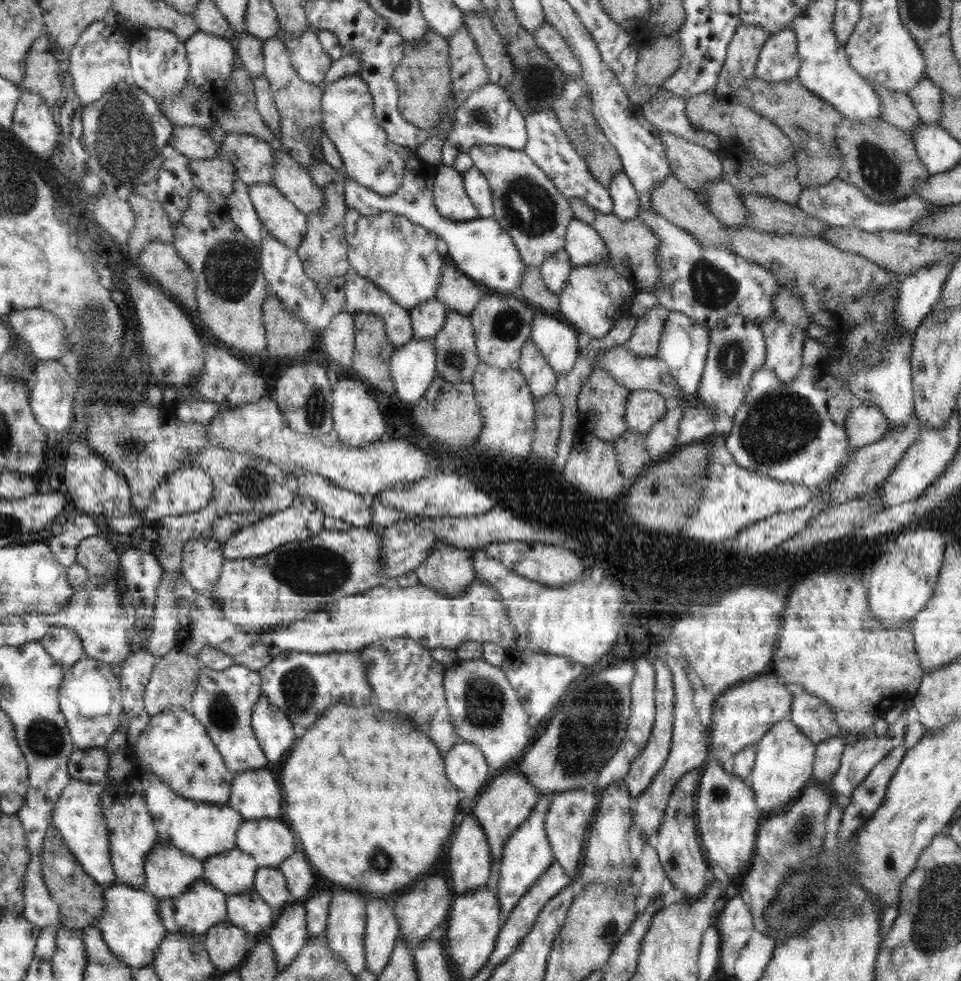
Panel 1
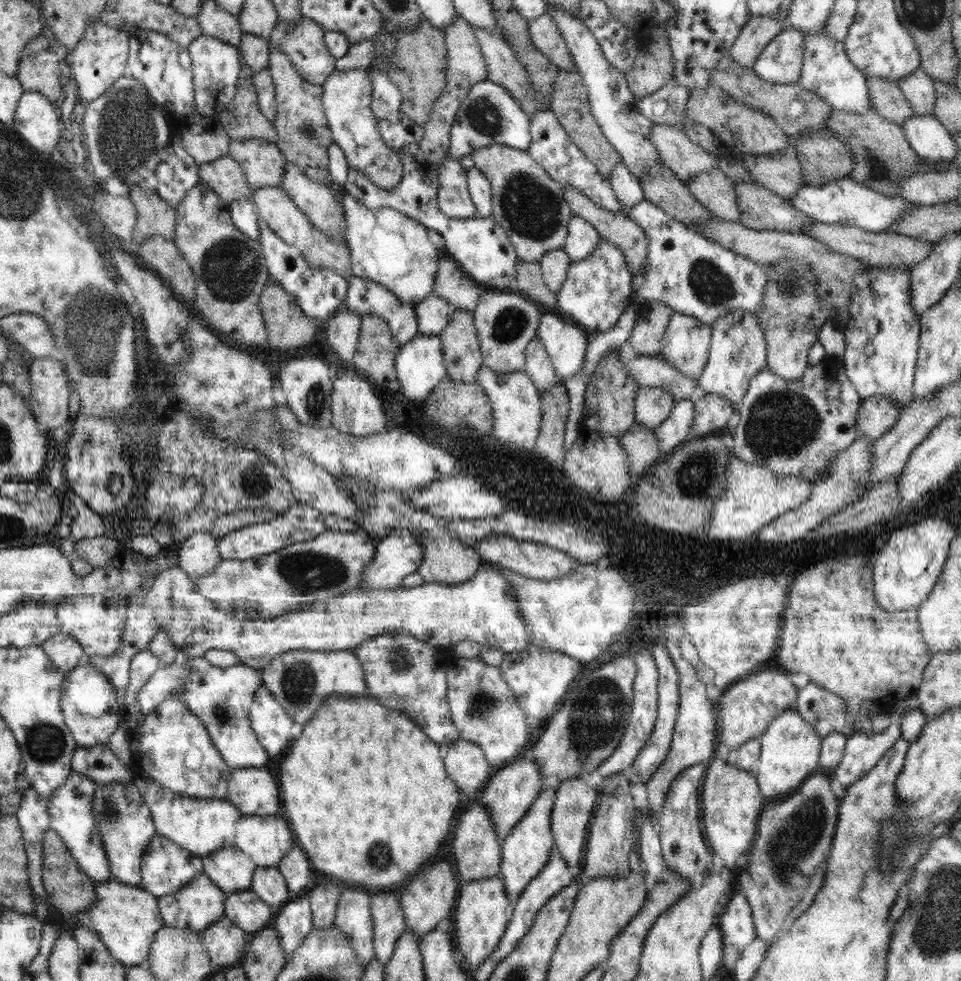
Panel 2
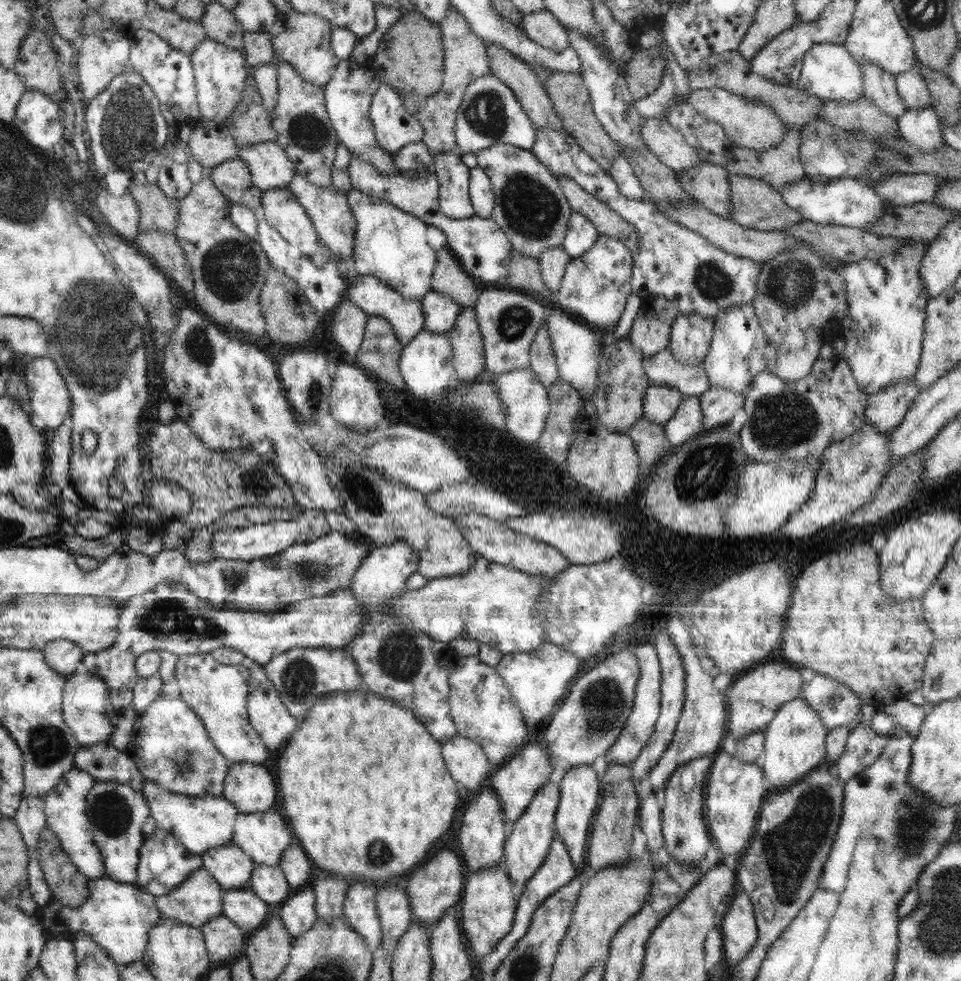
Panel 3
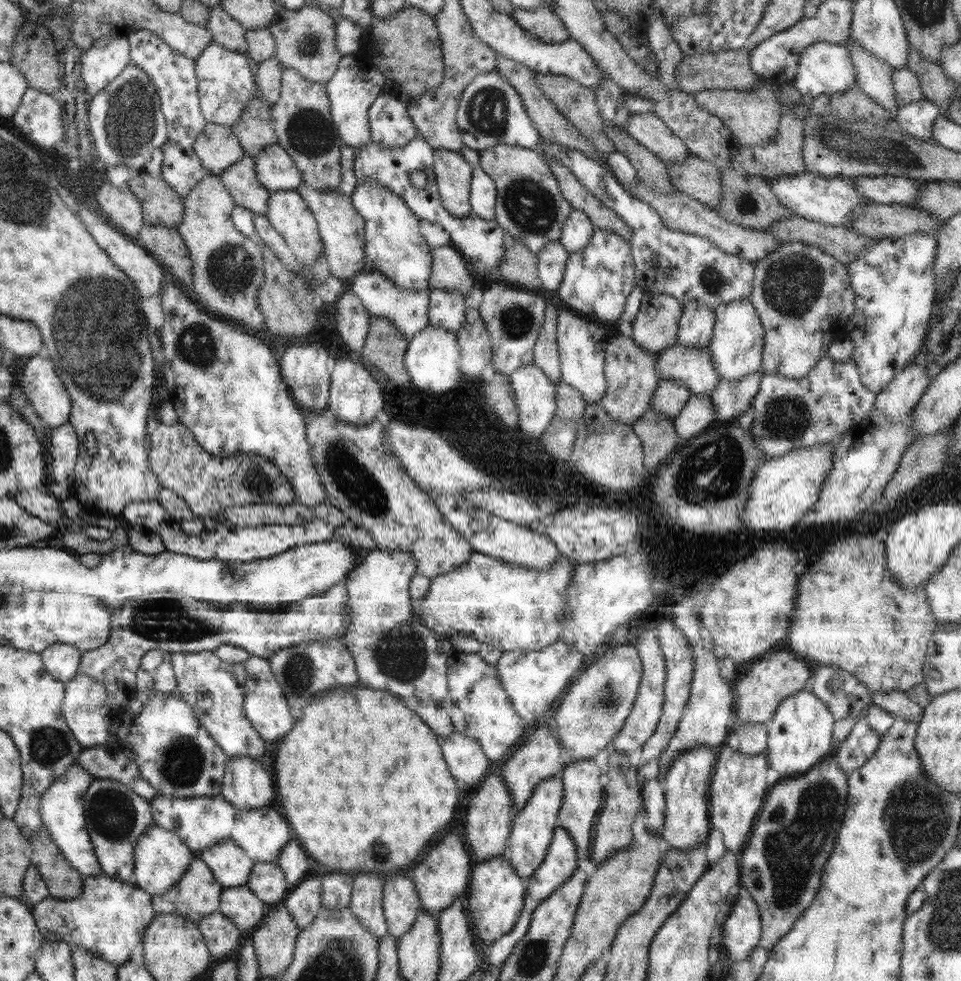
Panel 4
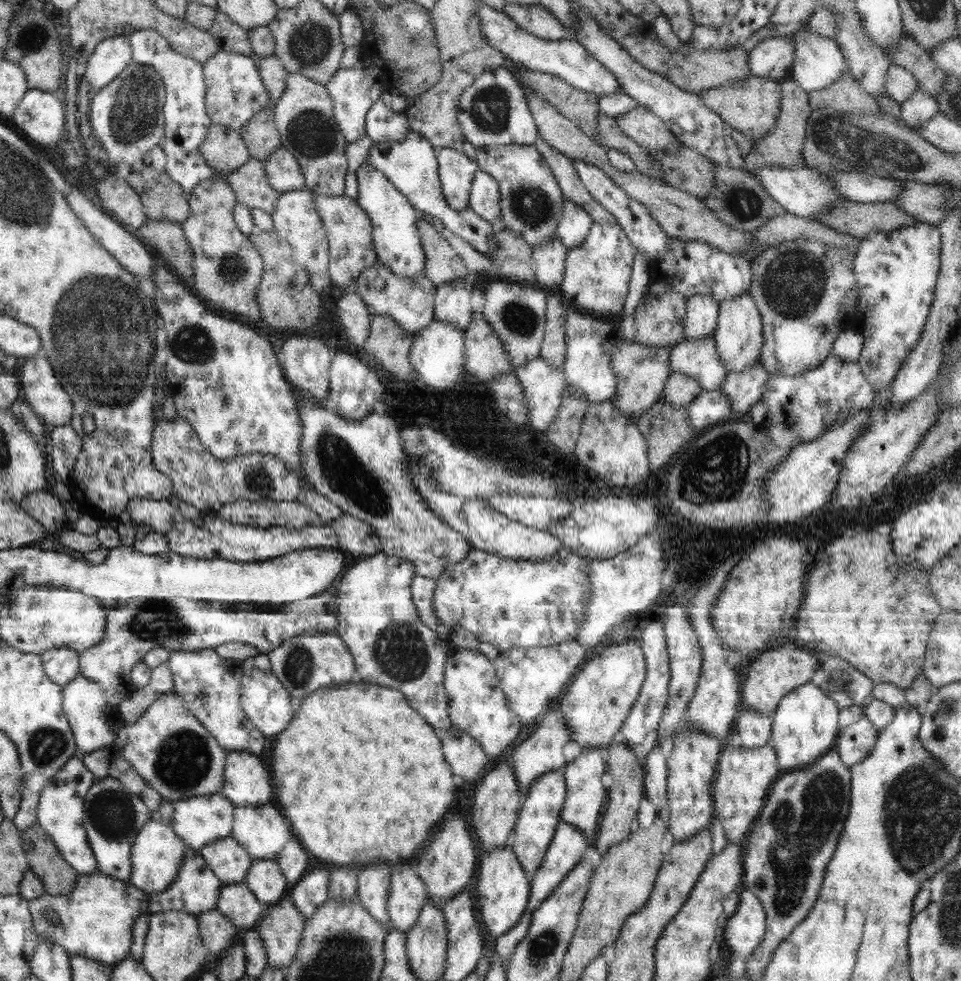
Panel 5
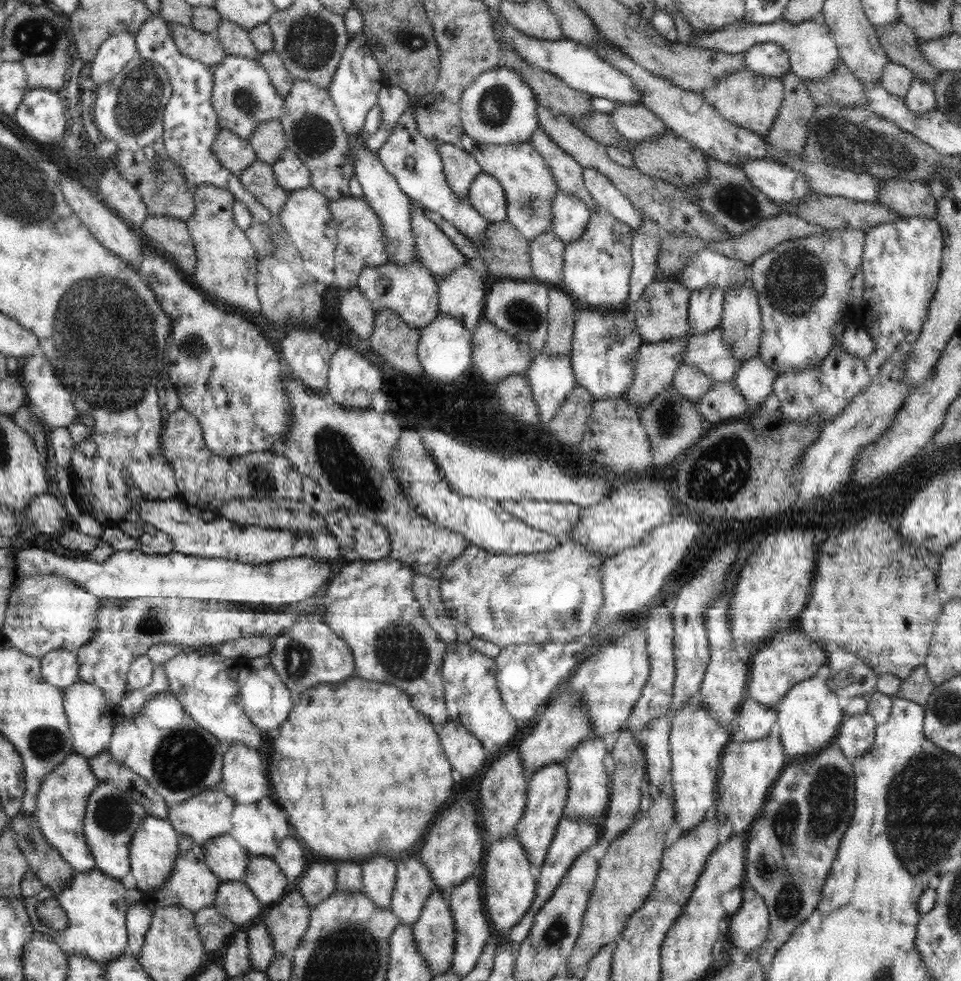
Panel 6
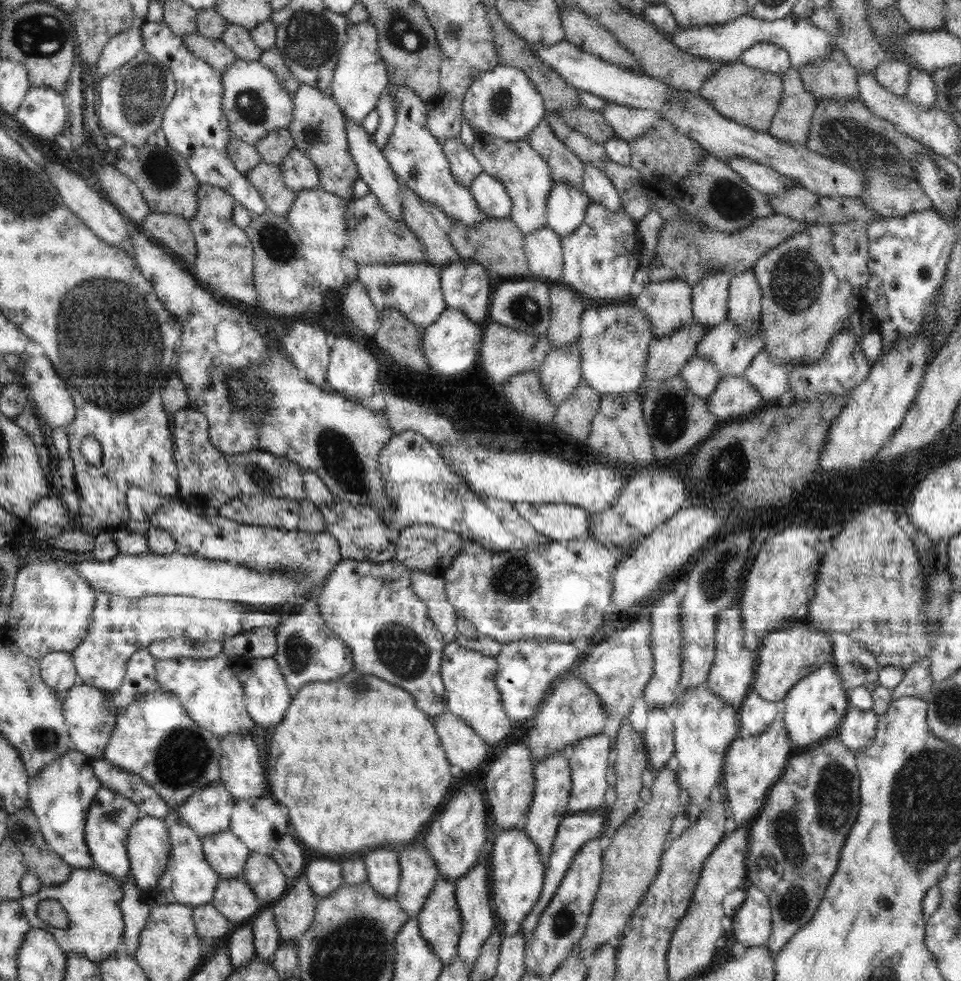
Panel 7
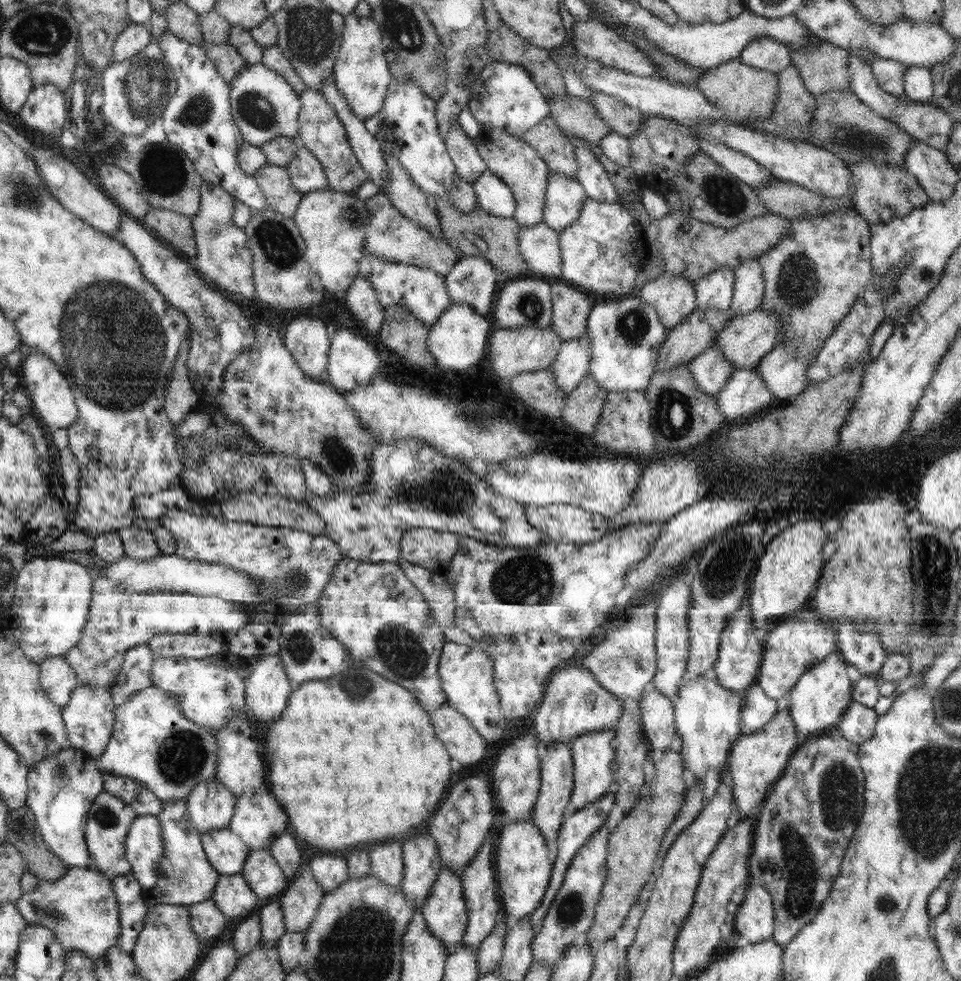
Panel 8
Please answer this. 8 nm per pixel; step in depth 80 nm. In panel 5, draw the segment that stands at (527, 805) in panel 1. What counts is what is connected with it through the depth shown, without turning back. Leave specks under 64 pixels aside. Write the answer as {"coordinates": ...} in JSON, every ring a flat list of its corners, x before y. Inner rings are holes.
{"coordinates":[[556,703,549,712,544,714,536,722,535,731,530,734,528,739,520,743,515,749,512,749,514,752,512,752,512,758,509,758,509,760,522,793,526,793,528,787,540,777,541,774,546,774,553,770,562,770,567,764,562,753,562,748,564,748,570,740,571,730,569,730,561,708,559,708,559,705]]}

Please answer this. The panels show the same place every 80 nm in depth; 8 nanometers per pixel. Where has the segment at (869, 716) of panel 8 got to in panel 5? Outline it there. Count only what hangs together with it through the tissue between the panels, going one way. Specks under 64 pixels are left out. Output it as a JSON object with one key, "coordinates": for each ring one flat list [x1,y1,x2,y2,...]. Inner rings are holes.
{"coordinates":[[865,715,845,728,834,744,842,762,848,767,862,762,876,744,877,731]]}

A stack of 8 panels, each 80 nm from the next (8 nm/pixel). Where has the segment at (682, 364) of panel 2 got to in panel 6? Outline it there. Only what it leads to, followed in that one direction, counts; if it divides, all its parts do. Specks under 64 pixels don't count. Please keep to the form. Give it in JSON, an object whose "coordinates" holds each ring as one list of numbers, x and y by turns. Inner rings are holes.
{"coordinates":[[705,288,692,290,689,298,688,324,692,335,706,334,719,326,725,292,721,288]]}

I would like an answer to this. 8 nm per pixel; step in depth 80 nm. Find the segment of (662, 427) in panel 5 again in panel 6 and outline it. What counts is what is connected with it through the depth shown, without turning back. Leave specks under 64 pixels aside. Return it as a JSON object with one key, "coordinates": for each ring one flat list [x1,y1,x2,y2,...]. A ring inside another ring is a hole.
{"coordinates":[[669,385,664,391,659,392,654,400,650,401,650,404,643,406,639,411,639,419,651,444,653,464,660,468,666,463,672,462,689,446,696,444,709,429,703,416,697,412,696,401,681,396,673,385]]}

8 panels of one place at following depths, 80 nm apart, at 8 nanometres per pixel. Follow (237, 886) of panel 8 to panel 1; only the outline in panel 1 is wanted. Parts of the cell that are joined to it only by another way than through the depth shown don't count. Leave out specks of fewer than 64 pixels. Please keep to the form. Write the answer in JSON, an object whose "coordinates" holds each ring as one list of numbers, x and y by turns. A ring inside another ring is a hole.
{"coordinates":[[252,890,248,893,227,895,227,920,245,930,253,939,257,934,268,932,273,926,271,906]]}

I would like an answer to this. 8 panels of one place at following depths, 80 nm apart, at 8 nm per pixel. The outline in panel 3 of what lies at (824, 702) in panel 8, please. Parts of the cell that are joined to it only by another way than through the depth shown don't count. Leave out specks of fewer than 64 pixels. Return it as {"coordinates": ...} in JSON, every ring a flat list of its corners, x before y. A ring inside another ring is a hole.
{"coordinates":[[802,698,784,703,768,723,765,733,765,749,756,763,763,770,770,785,769,792,784,790,794,786,812,769,822,765,826,756,826,735,829,729,821,721,815,710]]}

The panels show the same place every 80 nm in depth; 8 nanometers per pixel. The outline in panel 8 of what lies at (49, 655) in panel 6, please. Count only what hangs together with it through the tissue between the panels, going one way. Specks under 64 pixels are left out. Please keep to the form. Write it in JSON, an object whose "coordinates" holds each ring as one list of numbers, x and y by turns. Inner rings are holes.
{"coordinates":[[53,656,39,664,39,682,42,690,62,708,80,682,64,656]]}

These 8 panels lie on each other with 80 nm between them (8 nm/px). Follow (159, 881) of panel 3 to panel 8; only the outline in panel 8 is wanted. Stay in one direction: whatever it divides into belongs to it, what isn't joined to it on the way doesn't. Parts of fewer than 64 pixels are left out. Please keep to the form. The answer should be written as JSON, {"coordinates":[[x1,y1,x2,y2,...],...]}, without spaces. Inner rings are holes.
{"coordinates":[[136,816,128,829,125,853,131,864,131,873,145,891,158,880,163,851,163,834,157,818]]}

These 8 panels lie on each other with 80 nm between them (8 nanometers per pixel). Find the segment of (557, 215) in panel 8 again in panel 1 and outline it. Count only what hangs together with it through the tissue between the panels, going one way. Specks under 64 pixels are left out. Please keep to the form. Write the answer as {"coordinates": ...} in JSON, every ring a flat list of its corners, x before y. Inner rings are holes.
{"coordinates":[[573,218,570,221,563,249,573,267,591,266,609,258,602,237,588,223,580,219]]}

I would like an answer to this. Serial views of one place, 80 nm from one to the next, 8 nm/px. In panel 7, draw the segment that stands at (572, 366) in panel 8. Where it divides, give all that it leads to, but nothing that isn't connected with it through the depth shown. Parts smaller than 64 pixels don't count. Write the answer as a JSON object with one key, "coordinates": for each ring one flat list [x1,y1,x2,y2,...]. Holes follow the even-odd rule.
{"coordinates":[[578,344,550,350,536,371,549,400,556,406,563,403,583,379]]}

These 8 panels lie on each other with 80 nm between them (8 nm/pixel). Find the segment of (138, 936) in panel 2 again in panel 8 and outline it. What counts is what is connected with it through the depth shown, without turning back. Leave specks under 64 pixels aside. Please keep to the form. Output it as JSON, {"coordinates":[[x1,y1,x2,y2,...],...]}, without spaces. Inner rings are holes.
{"coordinates":[[72,866,58,880,48,882,40,878,36,890,24,892,14,903,28,925,40,924,53,930,56,940,67,952,81,951,89,959,95,961,104,956,107,950,117,946,120,934,119,904,112,885,112,881,99,869]]}

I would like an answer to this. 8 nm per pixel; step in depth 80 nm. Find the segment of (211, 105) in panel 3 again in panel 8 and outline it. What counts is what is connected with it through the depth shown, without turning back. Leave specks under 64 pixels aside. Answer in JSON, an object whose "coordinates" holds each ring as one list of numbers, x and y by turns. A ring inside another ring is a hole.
{"coordinates":[[258,63,244,68,229,86,232,118,245,142,259,147,280,136,298,142,298,117,302,103,300,94,292,89,284,77]]}

